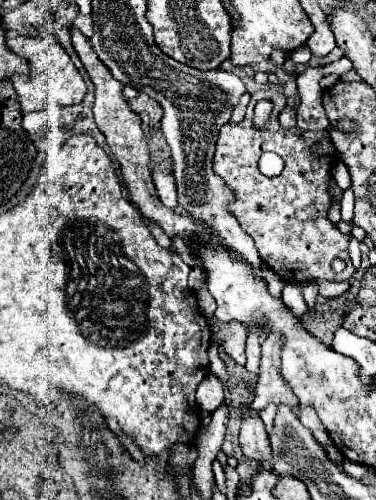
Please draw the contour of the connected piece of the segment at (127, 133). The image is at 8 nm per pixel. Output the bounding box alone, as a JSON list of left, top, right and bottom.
[71,27,199,241]

